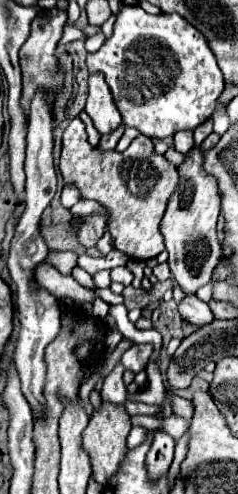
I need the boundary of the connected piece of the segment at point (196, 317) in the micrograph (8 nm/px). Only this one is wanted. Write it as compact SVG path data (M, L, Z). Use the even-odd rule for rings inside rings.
M197 296L183 298L179 304L179 312L197 328L203 328L203 324L211 324L211 320L215 320L209 306L205 302L201 302Z

